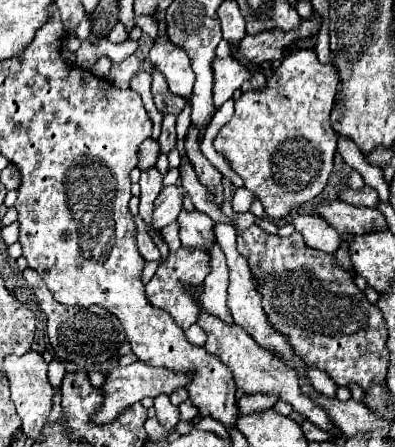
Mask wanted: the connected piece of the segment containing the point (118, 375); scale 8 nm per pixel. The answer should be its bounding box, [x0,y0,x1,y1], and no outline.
[92,361,188,425]

